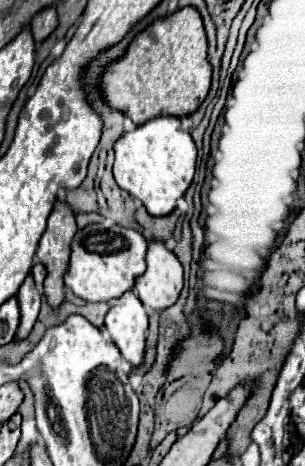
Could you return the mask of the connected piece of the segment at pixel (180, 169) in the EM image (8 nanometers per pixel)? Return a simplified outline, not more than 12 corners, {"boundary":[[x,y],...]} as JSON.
{"boundary":[[180,117],[114,143],[114,179],[150,215],[190,187],[196,145]]}

